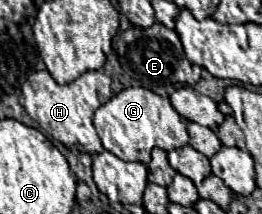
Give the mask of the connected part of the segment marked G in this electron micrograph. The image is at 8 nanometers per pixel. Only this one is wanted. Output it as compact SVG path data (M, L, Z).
M126 88L102 104L94 114L94 126L102 146L126 162L150 162L154 146L170 152L188 144L188 130L184 118L172 108L166 98L160 98L146 88Z

